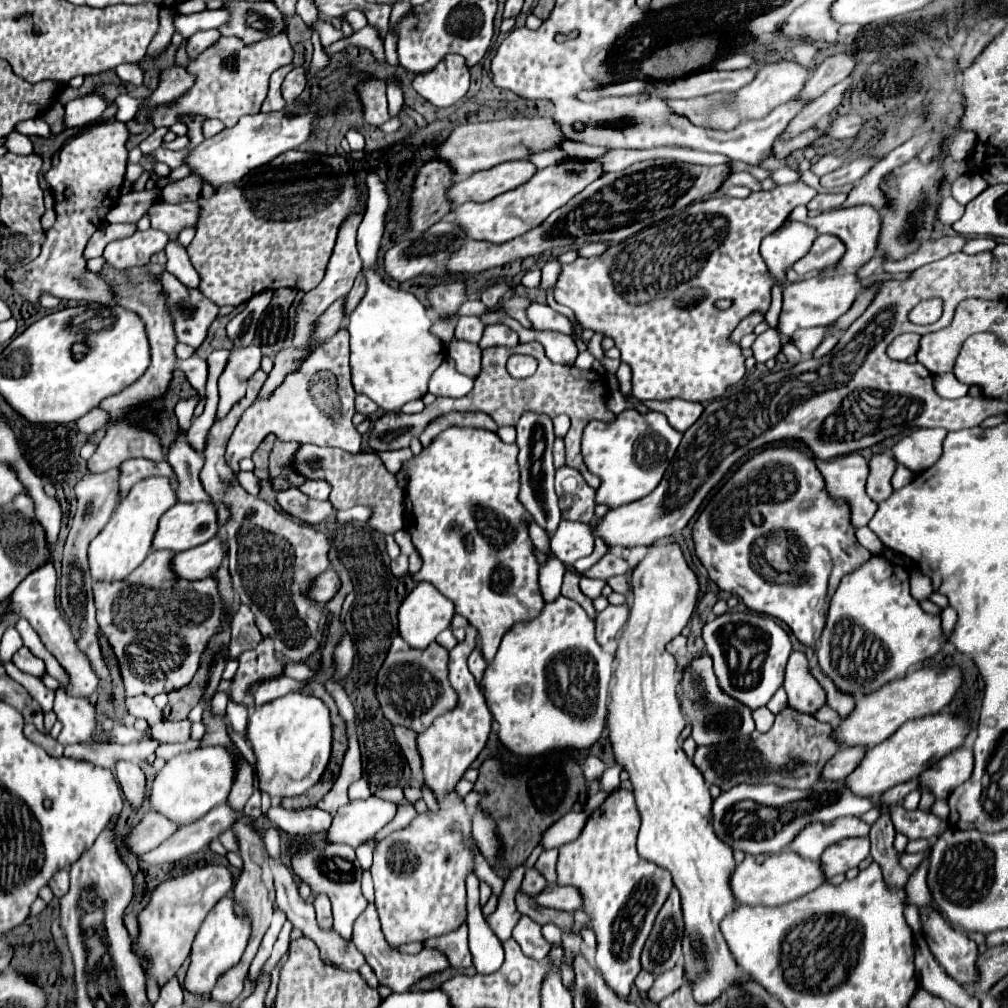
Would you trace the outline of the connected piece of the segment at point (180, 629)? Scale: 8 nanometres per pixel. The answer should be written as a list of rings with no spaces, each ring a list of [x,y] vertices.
[[[152,551],[144,563],[130,573],[122,581],[98,581],[94,583],[94,601],[96,601],[96,621],[110,641],[124,679],[126,697],[148,695],[154,697],[158,693],[170,693],[188,685],[198,671],[200,655],[204,653],[212,635],[230,629],[230,621],[222,625],[224,601],[218,593],[218,581],[214,577],[206,577],[200,581],[178,581],[174,571],[170,571],[174,553],[170,551]]]

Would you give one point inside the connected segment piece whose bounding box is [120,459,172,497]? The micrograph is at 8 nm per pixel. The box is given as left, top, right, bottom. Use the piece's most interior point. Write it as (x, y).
(133, 469)

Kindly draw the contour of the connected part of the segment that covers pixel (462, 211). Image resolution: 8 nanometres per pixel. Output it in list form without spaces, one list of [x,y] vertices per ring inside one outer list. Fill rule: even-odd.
[[[564,159],[556,165],[540,169],[528,183],[518,189],[506,191],[486,203],[466,203],[454,209],[456,223],[466,229],[468,237],[478,241],[506,243],[514,237],[524,235],[526,231],[540,225],[552,211],[566,205],[576,193],[580,193],[586,185],[602,175],[602,165],[590,159]]]

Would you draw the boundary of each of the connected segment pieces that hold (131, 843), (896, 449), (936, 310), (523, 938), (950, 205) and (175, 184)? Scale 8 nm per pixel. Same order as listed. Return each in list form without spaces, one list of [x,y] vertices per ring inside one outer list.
[[[146,813],[144,819],[130,831],[130,837],[126,841],[128,849],[136,855],[148,853],[150,849],[156,849],[162,841],[166,841],[174,831],[178,829],[178,823],[162,817],[160,813]]]
[[[914,429],[908,437],[900,439],[892,447],[892,457],[898,465],[904,465],[912,473],[922,473],[926,467],[934,465],[942,453],[942,441],[946,429]]]
[[[926,299],[918,303],[910,311],[910,321],[916,325],[930,325],[942,317],[942,301],[940,299]]]
[[[530,917],[520,919],[520,923],[512,931],[512,937],[522,947],[524,955],[538,959],[538,961],[544,959],[552,949],[552,945],[542,937],[542,927],[538,923],[530,921]]]
[[[944,195],[936,211],[936,221],[940,221],[942,225],[954,225],[964,215],[964,211],[965,206],[956,203],[952,195]]]
[[[188,175],[178,181],[170,181],[164,187],[164,201],[182,203],[182,201],[198,201],[202,193],[202,181],[198,177]]]

